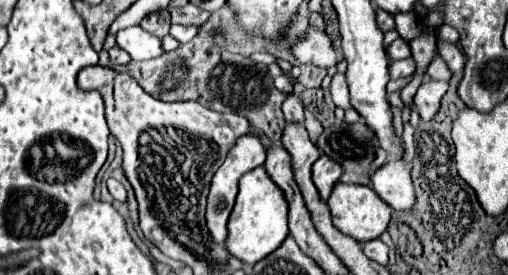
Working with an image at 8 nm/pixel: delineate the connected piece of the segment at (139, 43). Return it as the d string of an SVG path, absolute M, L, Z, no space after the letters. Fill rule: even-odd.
M127 27L121 29L117 33L117 45L121 49L125 49L131 59L135 61L143 61L143 59L153 59L163 55L163 47L161 47L161 39L151 35L149 31L141 29L141 27Z

